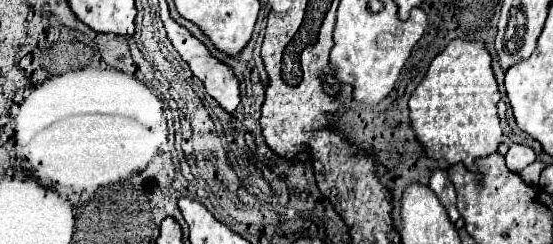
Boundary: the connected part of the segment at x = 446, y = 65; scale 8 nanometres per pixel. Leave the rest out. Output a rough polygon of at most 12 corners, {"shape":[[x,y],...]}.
{"shape":[[453,39],[409,99],[425,155],[497,151],[501,93],[479,41]]}

